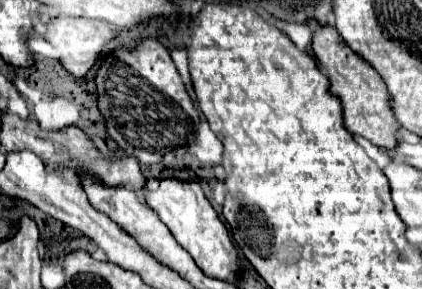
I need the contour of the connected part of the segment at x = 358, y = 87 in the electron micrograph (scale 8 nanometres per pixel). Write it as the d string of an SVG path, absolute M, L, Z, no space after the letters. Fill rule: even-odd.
M307 20L307 28L313 32L313 52L329 74L329 94L341 100L345 128L367 138L375 146L393 148L397 142L399 124L389 108L389 92L381 76L373 70L373 66L367 66L367 62L355 50L351 50L349 44L339 40L333 26L321 26L317 20Z

